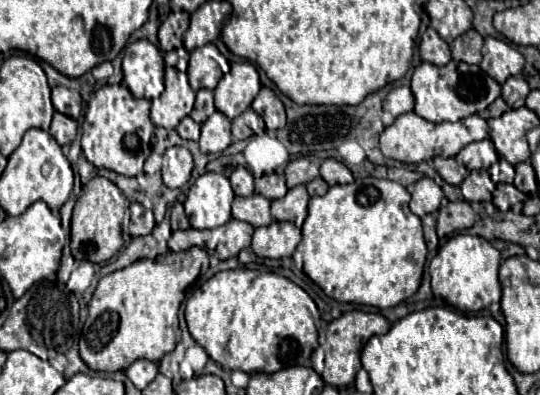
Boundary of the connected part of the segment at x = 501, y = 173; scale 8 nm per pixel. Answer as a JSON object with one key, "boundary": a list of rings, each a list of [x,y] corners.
{"boundary":[[[500,158],[488,169],[491,180],[495,184],[512,184],[515,177],[515,168],[504,158]]]}

